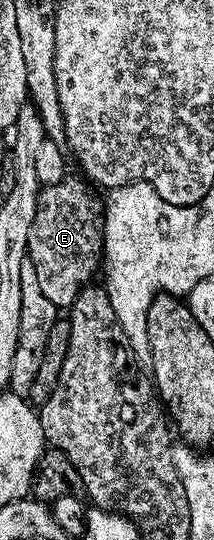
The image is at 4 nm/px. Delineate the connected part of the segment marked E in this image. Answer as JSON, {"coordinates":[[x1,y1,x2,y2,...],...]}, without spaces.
{"coordinates":[[67,176,56,184,42,186,28,233,28,262,36,268,40,292,59,308,73,306,83,286,93,279,90,277,94,269,100,266,100,230,96,222,94,226,94,198,90,195,91,187,82,182]]}

